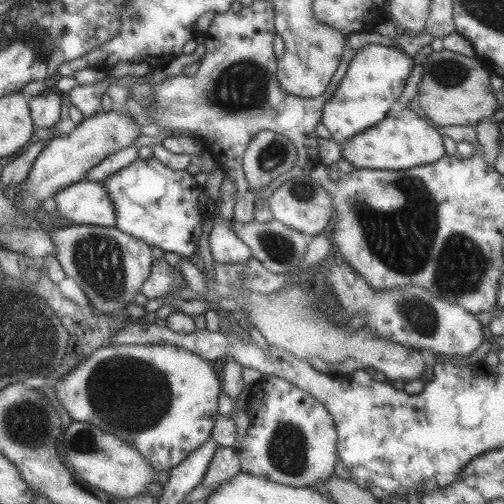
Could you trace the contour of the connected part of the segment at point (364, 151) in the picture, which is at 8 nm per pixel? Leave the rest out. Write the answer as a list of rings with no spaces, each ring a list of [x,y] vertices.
[[[394,107],[377,125],[371,126],[341,144],[341,156],[356,169],[402,170],[432,164],[448,156],[444,142],[433,123],[407,107]]]

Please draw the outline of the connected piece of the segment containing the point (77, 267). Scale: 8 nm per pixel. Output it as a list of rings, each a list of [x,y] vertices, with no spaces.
[[[75,223],[49,232],[56,247],[55,257],[62,265],[66,277],[74,280],[84,291],[94,311],[102,315],[118,314],[135,302],[155,262],[152,247],[115,227]]]

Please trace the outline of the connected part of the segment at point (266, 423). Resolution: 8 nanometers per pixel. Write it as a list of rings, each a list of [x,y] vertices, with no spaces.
[[[268,376],[250,386],[251,423],[239,451],[243,472],[278,484],[308,487],[334,476],[337,426],[331,412],[309,392],[278,376]]]

